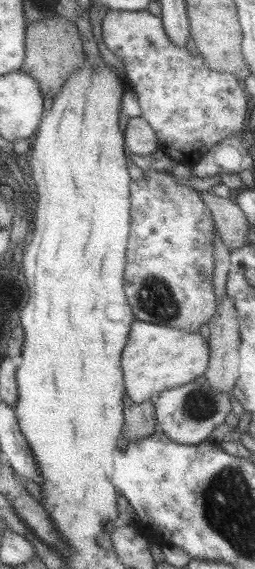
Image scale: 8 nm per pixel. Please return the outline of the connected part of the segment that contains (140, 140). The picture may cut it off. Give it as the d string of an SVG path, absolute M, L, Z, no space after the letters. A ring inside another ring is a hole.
M142 114L125 118L125 125L124 135L129 153L143 157L161 150L156 130Z

